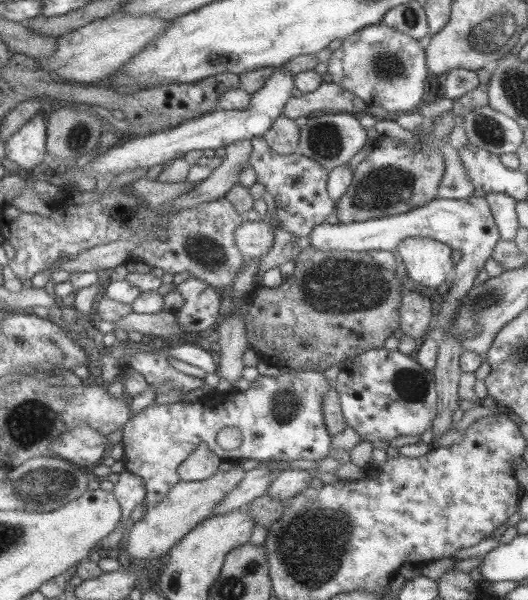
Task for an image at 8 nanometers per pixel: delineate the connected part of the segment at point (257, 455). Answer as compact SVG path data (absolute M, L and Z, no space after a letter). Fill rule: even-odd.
M285 371L277 377L258 375L246 391L231 390L202 396L194 403L152 404L143 408L138 415L129 418L124 424L122 434L117 439L123 445L123 468L140 478L144 482L145 497L141 502L144 510L160 502L164 495L179 481L178 465L196 450L200 443L204 443L210 452L222 460L236 461L239 458L253 458L258 461L318 461L329 454L330 440L326 433L324 417L321 413L321 394L325 393L333 383L326 382L322 373L315 371L291 372ZM232 427L240 430L241 443L236 450L222 450L214 441L216 432L220 428Z

